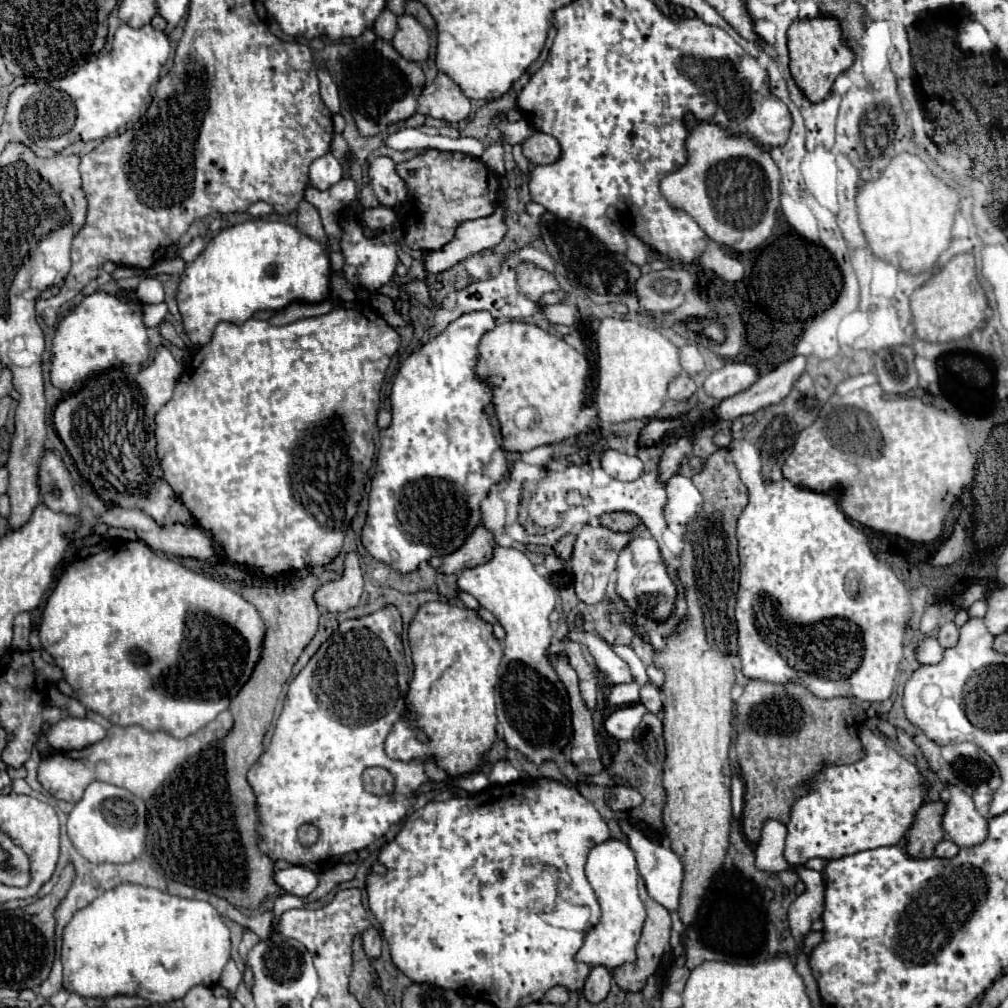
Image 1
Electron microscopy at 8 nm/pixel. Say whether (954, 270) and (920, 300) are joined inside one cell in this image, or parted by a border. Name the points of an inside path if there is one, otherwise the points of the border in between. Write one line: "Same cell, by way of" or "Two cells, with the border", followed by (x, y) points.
Same cell, by way of (939, 285)

